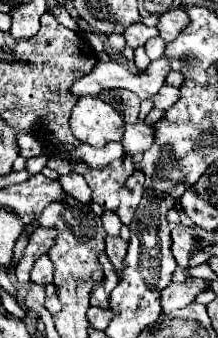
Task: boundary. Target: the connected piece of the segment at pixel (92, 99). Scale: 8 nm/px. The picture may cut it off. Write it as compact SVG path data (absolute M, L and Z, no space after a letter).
M83 96L71 112L71 132L79 142L101 148L123 138L123 118L97 96Z

